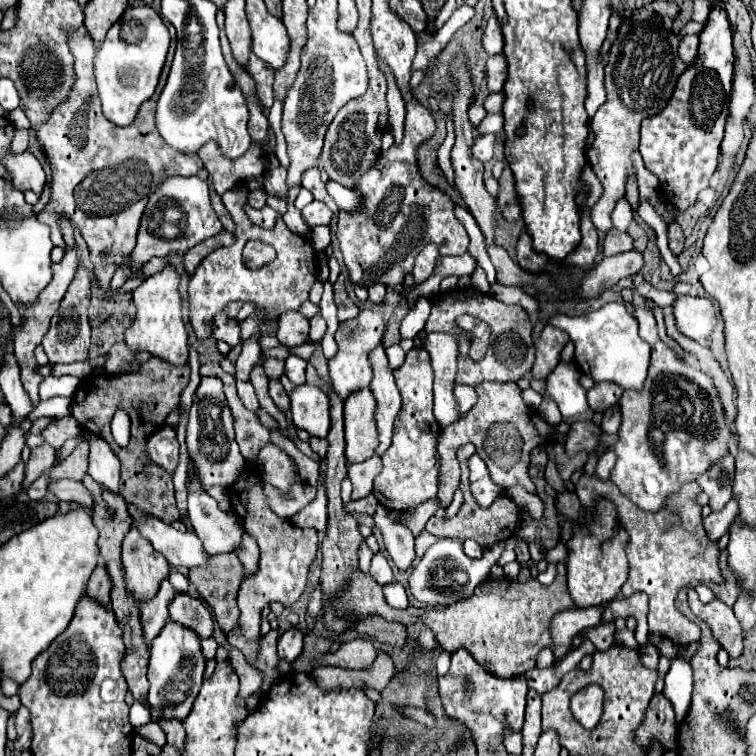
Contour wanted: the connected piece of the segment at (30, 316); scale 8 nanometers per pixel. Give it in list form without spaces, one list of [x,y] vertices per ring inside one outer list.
[[[65,248],[65,256],[61,258],[61,262],[57,262],[57,264],[51,266],[51,268],[53,268],[53,280],[51,280],[51,282],[47,284],[47,288],[39,294],[37,302],[35,302],[33,306],[29,306],[29,308],[19,308],[21,326],[19,326],[17,332],[15,332],[13,344],[15,344],[15,356],[17,356],[19,366],[21,366],[21,382],[23,382],[25,392],[29,394],[33,406],[39,404],[39,384],[43,382],[43,376],[37,372],[39,364],[37,364],[37,360],[35,360],[33,350],[35,350],[37,344],[41,344],[45,332],[49,330],[49,320],[51,320],[53,312],[57,312],[57,308],[59,308],[59,302],[63,300],[63,296],[65,296],[65,292],[67,292],[67,288],[69,288],[69,284],[71,284],[71,280],[73,280],[73,276],[75,276],[77,264],[79,264],[79,252],[77,252],[75,248]]]

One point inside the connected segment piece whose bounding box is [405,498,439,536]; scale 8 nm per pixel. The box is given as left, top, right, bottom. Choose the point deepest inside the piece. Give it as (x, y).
(415, 521)

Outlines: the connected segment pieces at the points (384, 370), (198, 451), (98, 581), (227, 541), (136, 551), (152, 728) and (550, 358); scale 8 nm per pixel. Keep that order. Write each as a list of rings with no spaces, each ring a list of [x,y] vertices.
[[[381,344],[369,352],[369,362],[373,366],[373,380],[369,388],[377,402],[375,422],[377,422],[377,432],[379,432],[379,448],[375,452],[383,454],[391,444],[393,422],[401,408],[401,396],[395,386],[393,370],[389,368],[389,362]]]
[[[215,376],[201,378],[201,384],[193,396],[193,406],[189,410],[189,424],[187,424],[187,450],[189,458],[197,464],[197,476],[203,480],[203,486],[219,484],[229,488],[233,484],[239,468],[245,464],[245,458],[239,452],[233,432],[233,414],[223,394],[223,384]]]
[[[99,562],[97,568],[93,570],[89,582],[87,582],[87,596],[109,606],[109,592],[111,592],[111,578],[109,578],[103,562]]]
[[[189,474],[189,520],[207,554],[237,552],[243,538],[243,524],[235,514],[219,510],[217,502],[201,492],[201,484]]]
[[[131,530],[123,540],[121,566],[125,572],[125,586],[137,602],[145,602],[157,594],[161,582],[169,576],[169,564],[165,556],[153,552],[153,546]]]
[[[150,721],[148,724],[137,728],[136,733],[161,748],[166,743],[166,735],[157,722]]]
[[[547,324],[543,328],[543,334],[537,338],[537,356],[535,356],[535,364],[531,368],[531,376],[545,378],[559,364],[561,350],[567,342],[569,342],[567,332]]]

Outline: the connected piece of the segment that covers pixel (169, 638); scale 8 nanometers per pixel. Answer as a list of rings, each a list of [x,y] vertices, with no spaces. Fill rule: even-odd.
[[[167,622],[159,636],[153,640],[151,648],[151,660],[149,660],[149,704],[163,710],[163,718],[177,718],[183,720],[199,694],[201,682],[203,682],[203,670],[205,670],[205,658],[201,652],[201,640],[199,636],[177,622]]]

